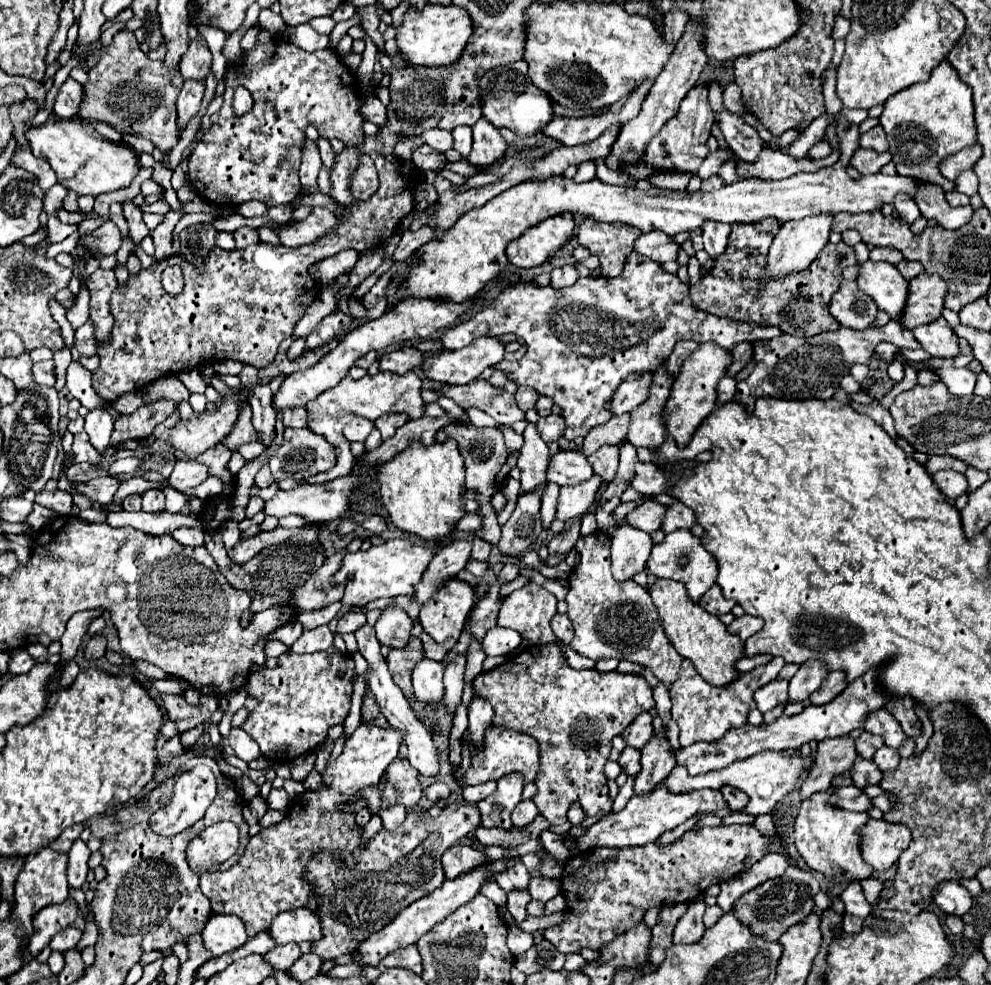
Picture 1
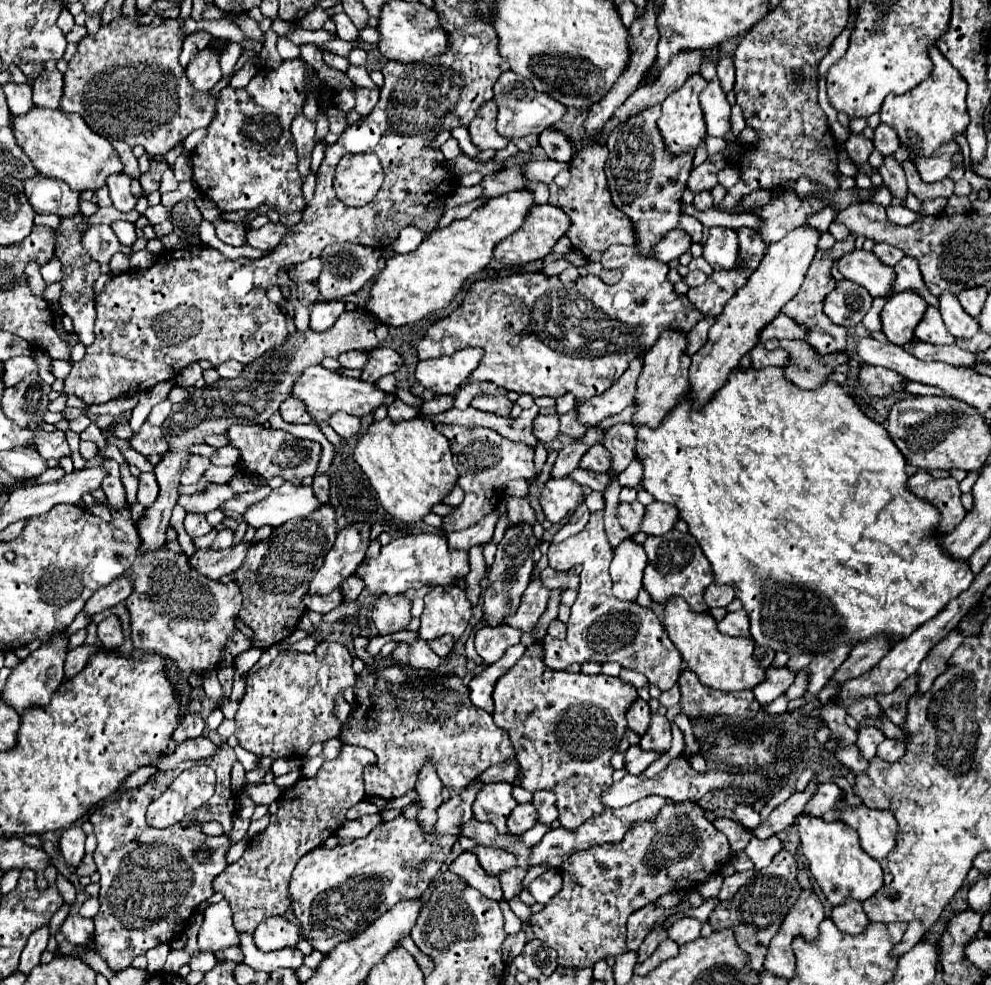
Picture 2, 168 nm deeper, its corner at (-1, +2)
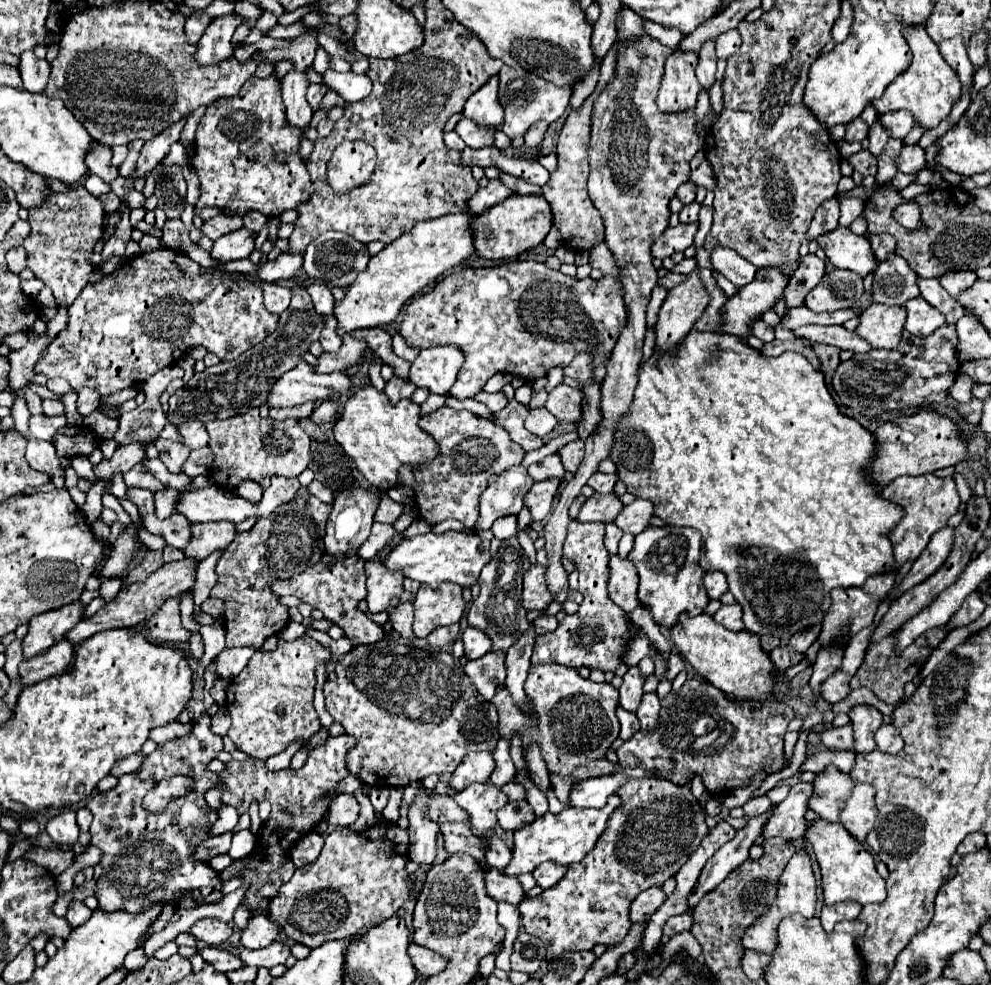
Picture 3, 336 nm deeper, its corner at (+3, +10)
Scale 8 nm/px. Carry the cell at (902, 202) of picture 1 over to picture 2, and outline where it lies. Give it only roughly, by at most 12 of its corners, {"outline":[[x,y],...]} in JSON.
{"outline":[[885,157],[879,173],[891,195],[905,201],[903,167]]}

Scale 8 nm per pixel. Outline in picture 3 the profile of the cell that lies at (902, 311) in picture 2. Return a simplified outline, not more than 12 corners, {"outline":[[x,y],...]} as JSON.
{"outline":[[871,303],[855,333],[873,349],[895,349],[903,307]]}

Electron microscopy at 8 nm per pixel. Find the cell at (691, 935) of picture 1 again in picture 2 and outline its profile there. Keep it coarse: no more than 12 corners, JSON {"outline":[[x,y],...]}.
{"outline":[[681,917],[669,927],[669,939],[683,945],[701,937],[701,923]]}

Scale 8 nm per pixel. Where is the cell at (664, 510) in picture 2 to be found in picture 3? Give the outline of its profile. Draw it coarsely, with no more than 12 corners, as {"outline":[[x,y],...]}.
{"outline":[[635,499],[623,507],[615,525],[637,535],[653,515],[651,501]]}

